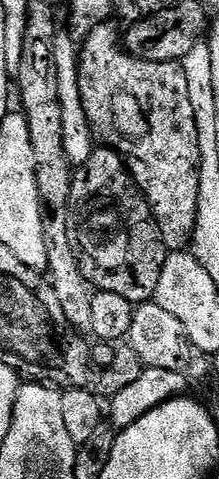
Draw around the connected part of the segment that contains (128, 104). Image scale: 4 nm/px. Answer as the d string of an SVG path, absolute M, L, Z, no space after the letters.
M108 21L97 25L78 48L79 92L85 105L85 117L89 117L92 136L126 159L127 168L155 214L168 252L187 251L195 237L199 208L199 134L193 101L189 101L189 81L185 81L185 73L178 62L158 63L129 54L121 42L121 31L113 24Z

